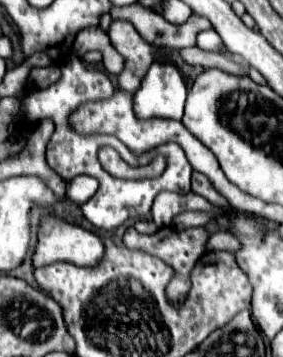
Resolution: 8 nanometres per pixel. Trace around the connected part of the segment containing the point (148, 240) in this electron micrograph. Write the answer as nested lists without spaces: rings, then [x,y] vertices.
[[[129,227],[125,233],[127,233],[127,247],[129,249],[149,251],[151,255],[157,255],[159,259],[163,259],[167,265],[173,267],[175,275],[173,275],[169,285],[167,285],[167,299],[169,299],[169,303],[173,303],[173,307],[181,307],[181,303],[185,301],[185,295],[189,293],[189,287],[191,287],[189,285],[191,269],[195,267],[197,259],[205,253],[205,241],[207,241],[209,233],[203,227],[183,229],[183,231],[177,231],[173,227],[161,227],[153,235],[141,235],[141,233],[135,231],[135,227]]]

